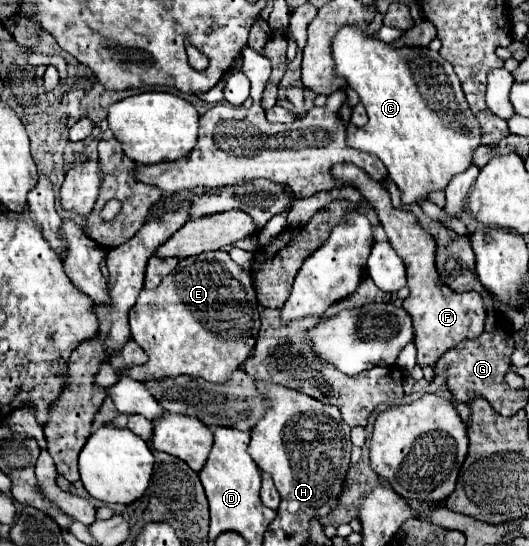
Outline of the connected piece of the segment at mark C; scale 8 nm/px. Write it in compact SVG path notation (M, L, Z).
M344 24L332 38L332 56L336 64L334 74L344 78L360 96L370 118L364 128L348 126L348 144L356 150L376 154L384 162L388 176L402 192L402 202L418 202L432 190L444 190L448 178L456 172L464 172L464 168L472 164L472 152L480 146L480 124L466 104L452 64L448 64L438 52L420 46L396 48L382 42L378 34L370 36L356 24Z

